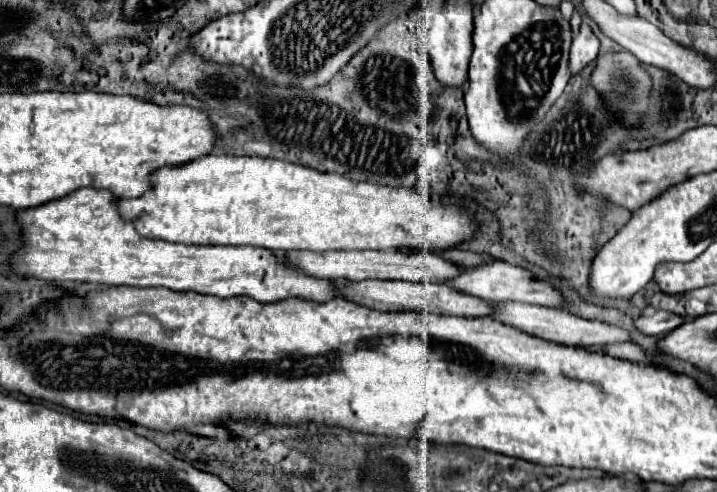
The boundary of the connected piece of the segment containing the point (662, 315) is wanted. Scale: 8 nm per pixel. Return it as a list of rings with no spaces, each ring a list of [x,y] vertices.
[[[658,310],[658,312],[642,314],[640,318],[634,320],[634,326],[646,336],[660,336],[660,334],[670,332],[670,328],[676,328],[680,322],[682,322],[680,316],[674,316],[672,312]]]

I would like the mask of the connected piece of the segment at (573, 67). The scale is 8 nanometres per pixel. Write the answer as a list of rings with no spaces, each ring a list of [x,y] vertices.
[[[582,24],[580,32],[572,40],[572,48],[570,48],[570,60],[568,60],[570,76],[576,76],[590,62],[594,62],[598,56],[598,48],[600,48],[600,42],[598,42],[596,34],[590,30],[588,24]]]

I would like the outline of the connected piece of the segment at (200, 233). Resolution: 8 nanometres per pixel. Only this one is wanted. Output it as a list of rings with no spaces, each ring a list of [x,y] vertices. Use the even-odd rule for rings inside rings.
[[[206,154],[186,164],[162,166],[150,172],[150,192],[138,198],[118,198],[114,206],[122,220],[134,222],[144,238],[182,244],[232,244],[268,250],[392,250],[414,248],[436,252],[460,244],[474,232],[472,218],[454,206],[434,206],[418,190],[400,190],[370,182],[352,182],[344,176],[322,174],[306,166],[260,158]]]

